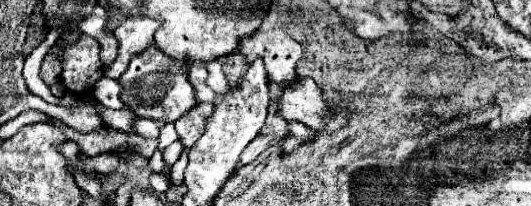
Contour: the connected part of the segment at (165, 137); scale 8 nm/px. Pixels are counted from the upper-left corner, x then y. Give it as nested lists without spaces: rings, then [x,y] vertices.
[[[172,122],[164,124],[164,126],[160,128],[160,136],[158,136],[158,150],[164,150],[164,148],[166,148],[168,144],[172,144],[176,138],[178,138],[178,134],[176,134],[176,130],[174,130],[174,124],[172,124]]]

